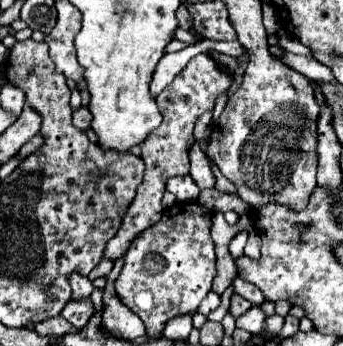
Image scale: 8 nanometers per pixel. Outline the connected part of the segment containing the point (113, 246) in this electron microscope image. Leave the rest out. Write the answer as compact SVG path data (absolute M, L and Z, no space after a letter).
M199 54L193 60L189 60L189 64L183 68L183 72L157 96L157 106L159 106L159 112L163 114L163 122L141 144L141 150L143 150L141 158L145 162L145 178L137 188L135 200L131 202L131 206L125 212L125 218L121 222L117 236L113 240L109 240L109 244L105 248L105 258L109 258L111 262L119 260L127 252L127 248L135 240L135 236L141 234L143 230L147 230L149 226L153 226L161 218L161 212L163 212L161 198L165 194L165 182L171 176L189 174L189 148L193 144L195 120L203 112L213 110L215 98L221 92L229 90L229 86L231 86L231 78L219 70L219 64L211 56Z

